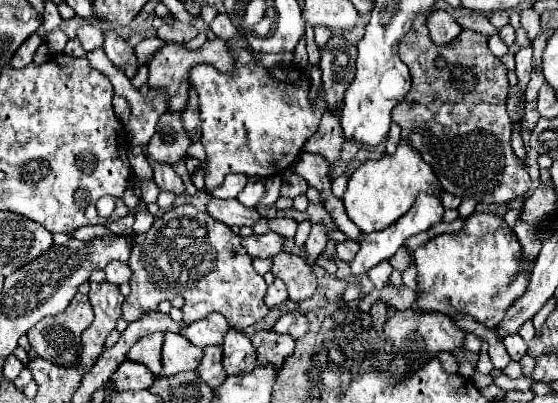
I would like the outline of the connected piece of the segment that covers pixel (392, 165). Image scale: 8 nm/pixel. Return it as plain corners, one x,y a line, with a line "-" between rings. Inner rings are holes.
401,140
395,154
385,152
379,160
367,160
353,170
347,182
343,204
347,216
361,228
361,232
369,234
375,230
385,230
405,216
405,212
415,204
419,192
439,194
441,184
433,174
433,168
423,162
421,152
415,150
409,140

